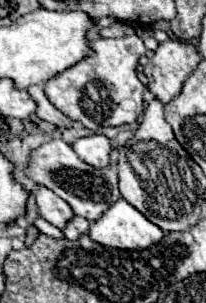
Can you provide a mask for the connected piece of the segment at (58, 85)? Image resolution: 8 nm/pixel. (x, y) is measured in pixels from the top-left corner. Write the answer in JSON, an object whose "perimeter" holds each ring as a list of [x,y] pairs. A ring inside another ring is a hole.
{"perimeter":[[[132,34],[124,38],[98,38],[92,42],[94,56],[80,60],[68,70],[56,74],[44,84],[50,102],[68,118],[82,122],[90,130],[102,126],[134,124],[144,112],[144,90],[146,86],[136,76],[136,66],[144,56],[144,42]]]}

